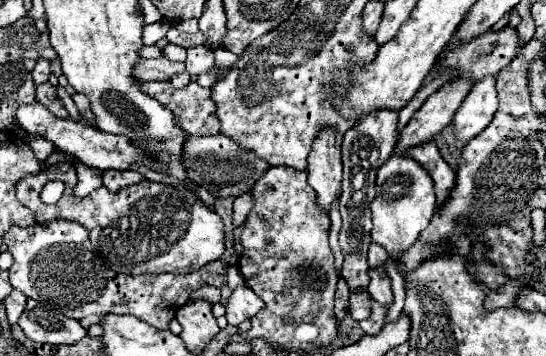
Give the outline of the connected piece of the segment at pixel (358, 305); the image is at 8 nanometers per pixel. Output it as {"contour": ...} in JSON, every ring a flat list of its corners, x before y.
{"contour":[[353,292,349,298,349,314,353,316,353,320,363,320,369,316,369,292]]}

